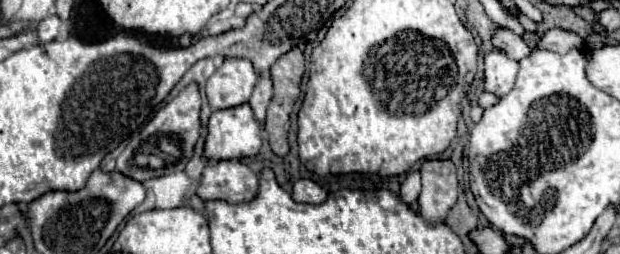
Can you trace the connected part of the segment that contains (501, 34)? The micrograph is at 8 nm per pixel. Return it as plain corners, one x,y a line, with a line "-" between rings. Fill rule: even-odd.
500,29
498,33
494,33
492,41
494,41
494,47
506,51
506,55
512,59
524,59
532,53
530,47
518,35
514,35
510,29

